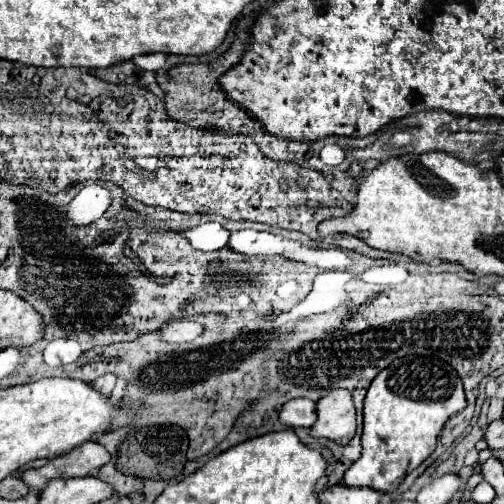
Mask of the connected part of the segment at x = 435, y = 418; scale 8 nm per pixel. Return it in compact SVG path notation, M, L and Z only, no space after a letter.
M408 355L408 357L400 357L396 361L392 361L392 365L388 365L386 369L382 369L376 379L372 381L372 385L368 387L368 393L366 393L366 399L364 399L364 433L362 433L362 455L358 461L352 463L352 467L344 473L344 483L350 485L350 487L372 487L376 491L382 491L382 493L390 493L394 491L398 485L396 481L402 481L406 474L409 472L410 467L417 468L425 459L427 459L434 449L436 449L436 439L438 439L438 433L442 431L444 423L460 413L462 409L466 407L466 397L464 397L464 389L462 389L462 381L456 373L456 369L452 369L452 365L440 361L438 357L422 357L422 355Z

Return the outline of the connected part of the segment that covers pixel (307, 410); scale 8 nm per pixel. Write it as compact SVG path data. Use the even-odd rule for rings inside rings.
M290 399L280 409L280 423L288 427L310 427L316 421L316 403L310 399Z

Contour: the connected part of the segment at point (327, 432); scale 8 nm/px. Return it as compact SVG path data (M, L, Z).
M334 389L318 401L318 421L310 427L312 437L326 437L348 445L356 433L356 409L346 389Z

